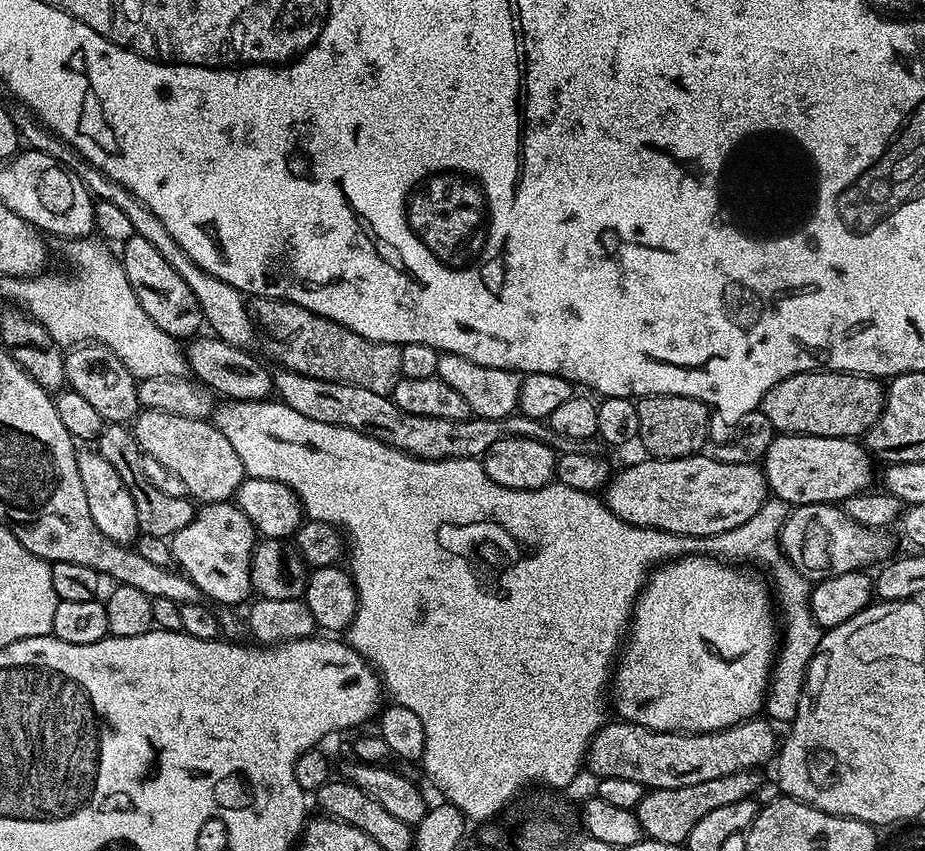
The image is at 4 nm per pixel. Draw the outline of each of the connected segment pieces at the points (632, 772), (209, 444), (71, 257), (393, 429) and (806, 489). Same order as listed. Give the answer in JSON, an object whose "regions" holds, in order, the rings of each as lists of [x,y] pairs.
{"regions":[[[[753,718],[743,724],[735,724],[723,728],[720,732],[655,732],[643,728],[641,724],[627,722],[605,723],[588,745],[586,768],[593,772],[593,777],[627,778],[629,782],[638,782],[646,790],[654,788],[677,788],[678,786],[694,786],[698,782],[710,782],[710,778],[723,778],[725,774],[738,774],[759,769],[773,759],[778,752],[777,729],[767,719]]],[[[144,410],[135,417],[134,435],[141,452],[150,458],[158,458],[158,462],[162,462],[162,466],[166,466],[166,470],[178,474],[178,478],[182,478],[182,483],[186,486],[188,496],[197,501],[205,504],[231,501],[235,497],[236,491],[240,489],[241,482],[246,478],[242,458],[238,458],[238,450],[234,450],[234,446],[230,446],[230,442],[226,439],[226,434],[219,432],[215,423],[208,420],[195,420],[158,410]]],[[[72,238],[65,243],[64,256],[72,263],[72,276],[45,278],[44,312],[35,313],[34,319],[46,329],[53,345],[95,342],[109,348],[137,381],[183,377],[189,366],[181,341],[154,326],[126,278],[121,257],[117,253],[115,256],[103,239],[92,239]]],[[[287,370],[275,373],[274,388],[283,404],[298,410],[298,414],[303,414],[305,418],[314,418],[314,422],[330,422],[334,426],[358,430],[362,434],[373,436],[375,440],[382,441],[383,444],[423,460],[483,458],[490,450],[490,446],[494,446],[494,442],[507,436],[530,438],[551,445],[555,445],[558,440],[554,430],[549,428],[545,421],[526,418],[519,414],[501,420],[491,420],[481,416],[472,416],[466,420],[426,418],[422,414],[410,414],[402,410],[392,401],[391,396],[374,394],[374,390],[366,390],[362,386],[342,382],[326,382],[322,378],[310,378]]],[[[777,435],[766,450],[762,461],[764,476],[768,480],[771,495],[777,500],[785,500],[789,506],[798,504],[836,504],[859,492],[865,491],[872,480],[872,460],[869,449],[863,443],[842,436],[793,436]]]]}

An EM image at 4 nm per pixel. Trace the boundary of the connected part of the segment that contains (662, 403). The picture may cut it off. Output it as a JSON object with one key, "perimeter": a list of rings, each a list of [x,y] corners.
{"perimeter":[[[641,396],[636,400],[638,406],[638,444],[645,448],[649,457],[657,460],[673,460],[683,456],[695,456],[700,448],[709,443],[708,422],[710,409],[707,404],[685,396]]]}

